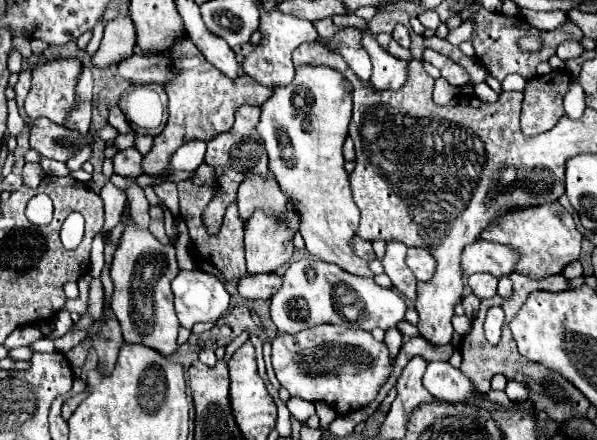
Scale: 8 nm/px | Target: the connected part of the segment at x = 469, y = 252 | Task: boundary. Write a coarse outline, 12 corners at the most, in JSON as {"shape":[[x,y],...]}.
{"shape":[[477,240],[463,250],[463,274],[503,278],[519,250]]}

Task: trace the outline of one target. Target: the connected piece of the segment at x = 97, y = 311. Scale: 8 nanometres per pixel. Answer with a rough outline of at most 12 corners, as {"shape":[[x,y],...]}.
{"shape":[[99,278],[89,284],[89,314],[101,318],[103,284]]}

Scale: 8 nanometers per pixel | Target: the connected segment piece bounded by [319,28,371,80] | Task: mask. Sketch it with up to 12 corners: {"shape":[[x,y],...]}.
{"shape":[[343,28],[319,42],[339,54],[361,80],[371,60],[365,30]]}

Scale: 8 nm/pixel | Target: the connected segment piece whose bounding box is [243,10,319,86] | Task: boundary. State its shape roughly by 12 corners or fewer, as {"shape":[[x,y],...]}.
{"shape":[[261,14],[261,42],[243,70],[263,86],[289,84],[291,54],[317,40],[313,22]]}

